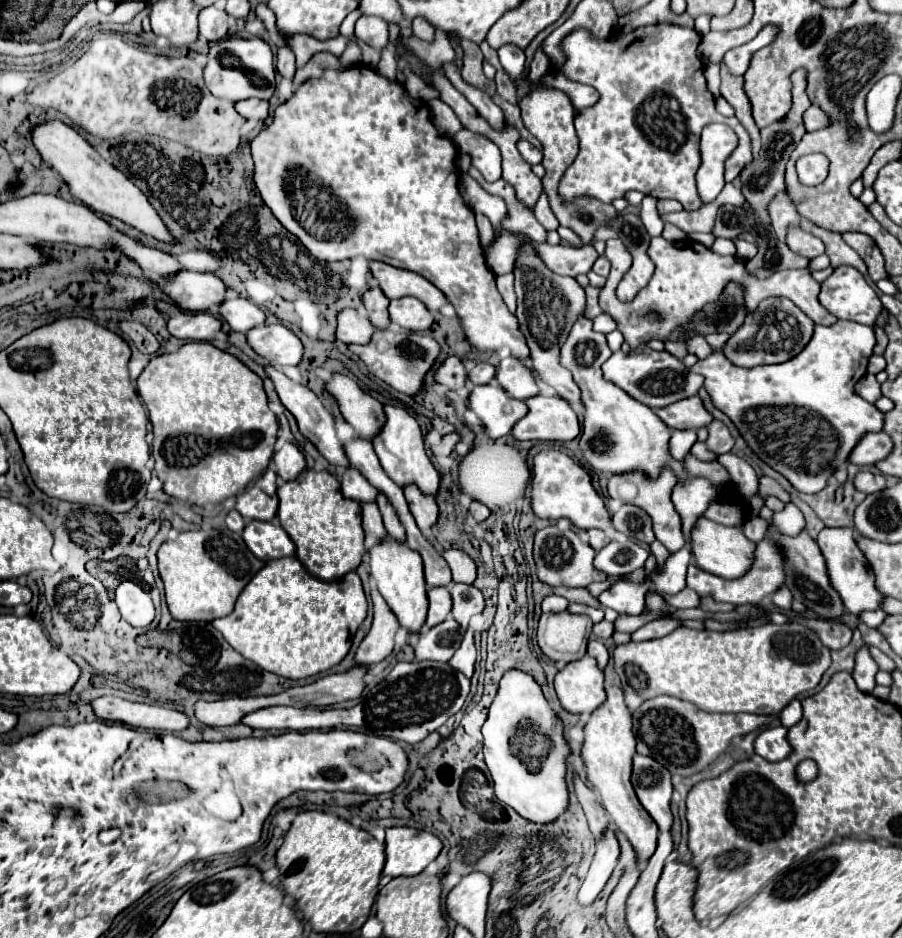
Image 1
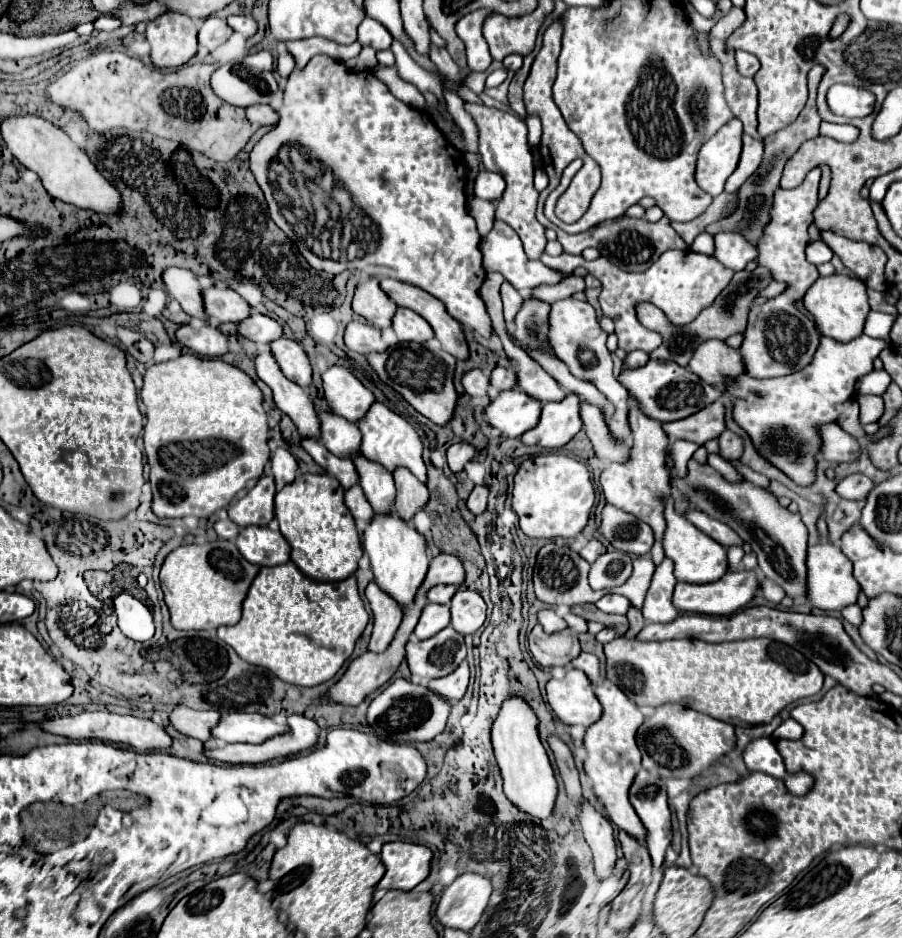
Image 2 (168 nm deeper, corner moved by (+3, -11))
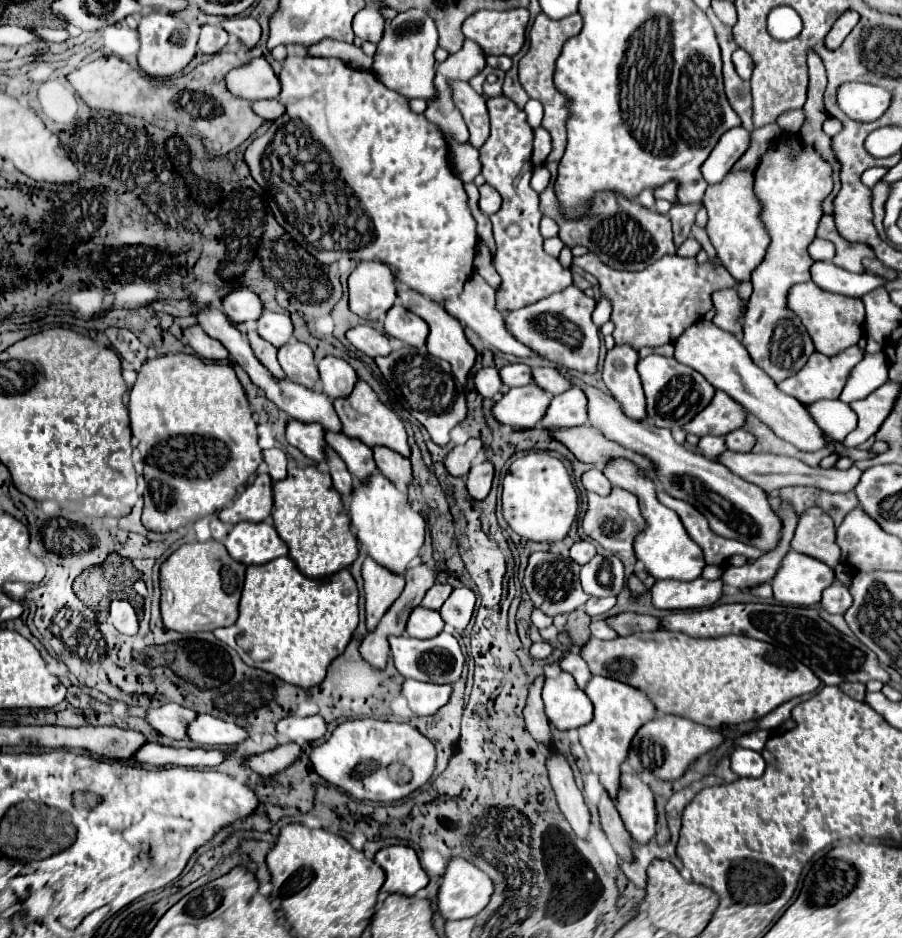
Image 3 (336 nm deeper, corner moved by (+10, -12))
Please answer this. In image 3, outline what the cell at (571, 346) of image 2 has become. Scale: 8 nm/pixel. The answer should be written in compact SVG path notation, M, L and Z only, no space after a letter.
M568 286L562 292L550 294L548 298L542 298L530 306L508 312L504 316L504 324L518 342L528 346L540 358L564 364L580 372L596 372L600 338L598 326L590 318L594 306L594 298L588 298L576 286Z

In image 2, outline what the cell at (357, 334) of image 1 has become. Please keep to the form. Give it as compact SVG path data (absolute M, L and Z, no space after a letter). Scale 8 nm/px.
M349 323L345 329L345 345L361 355L373 353L373 351L383 351L387 349L387 343L381 339L381 331L369 323Z

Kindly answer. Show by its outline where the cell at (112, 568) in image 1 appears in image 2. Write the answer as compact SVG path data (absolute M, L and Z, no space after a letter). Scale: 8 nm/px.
M123 563L123 565L117 565L115 569L111 571L87 571L85 573L85 583L89 587L89 591L99 599L103 601L103 607L105 609L111 609L111 601L115 595L123 593L123 591L129 591L129 593L141 593L143 589L139 589L137 585L137 569Z

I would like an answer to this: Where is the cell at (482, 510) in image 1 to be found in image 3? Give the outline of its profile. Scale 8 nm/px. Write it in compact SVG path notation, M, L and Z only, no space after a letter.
M476 462L466 476L466 486L472 498L486 498L490 488L492 488L492 478L494 478L494 466L492 462Z

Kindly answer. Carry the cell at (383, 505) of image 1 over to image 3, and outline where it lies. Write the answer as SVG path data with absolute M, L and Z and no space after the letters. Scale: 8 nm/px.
M324 430L324 440L330 448L334 448L340 454L340 458L346 462L350 474L356 480L366 482L368 476L376 470L372 450L364 442L360 442L358 438L350 438L344 432Z

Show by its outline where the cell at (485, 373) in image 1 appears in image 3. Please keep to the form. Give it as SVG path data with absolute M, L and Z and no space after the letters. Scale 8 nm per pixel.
M508 364L500 370L502 382L506 386L528 386L532 382L532 368L526 364Z

